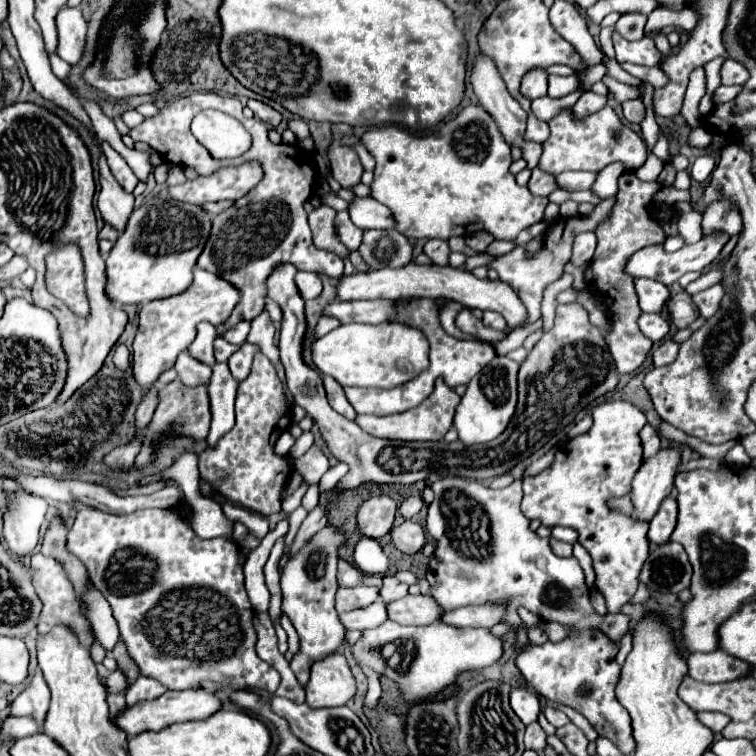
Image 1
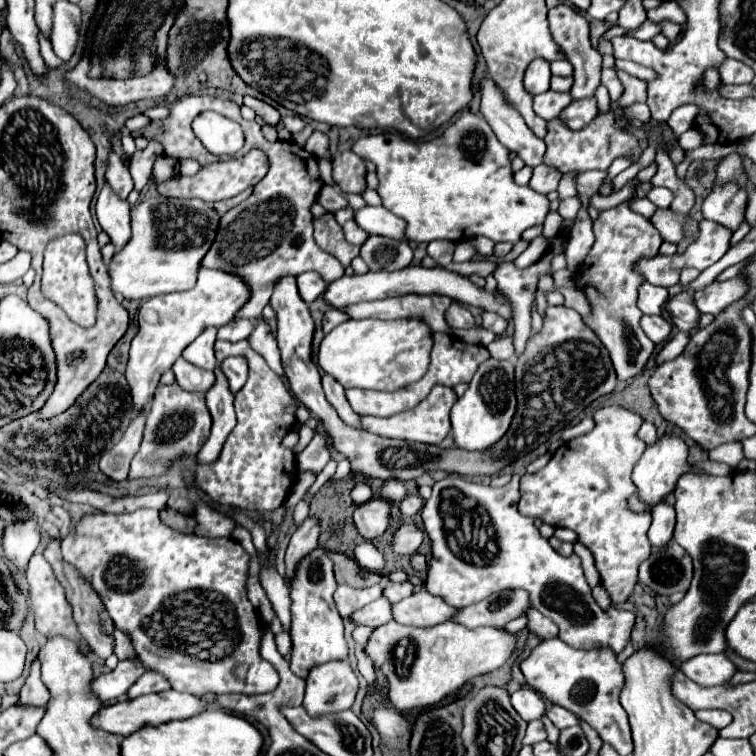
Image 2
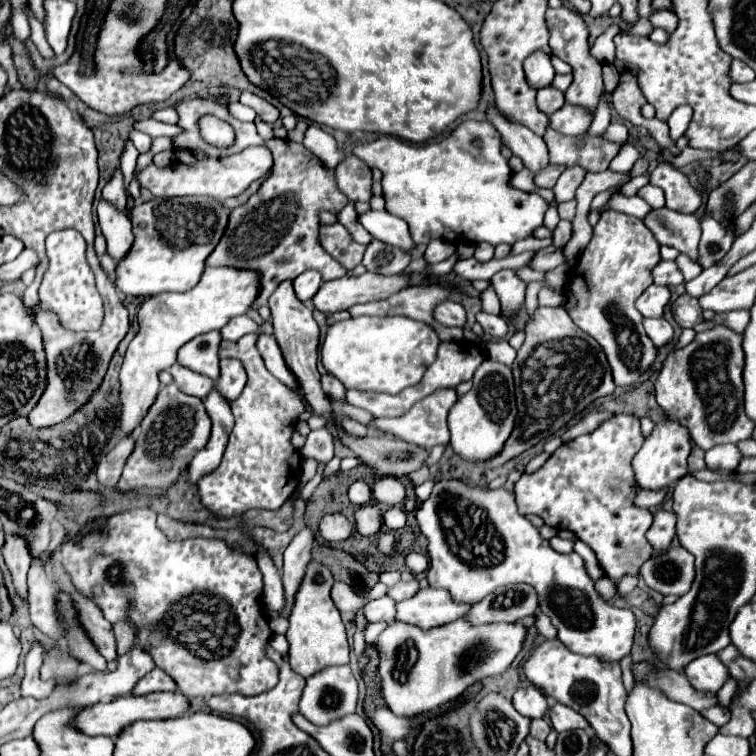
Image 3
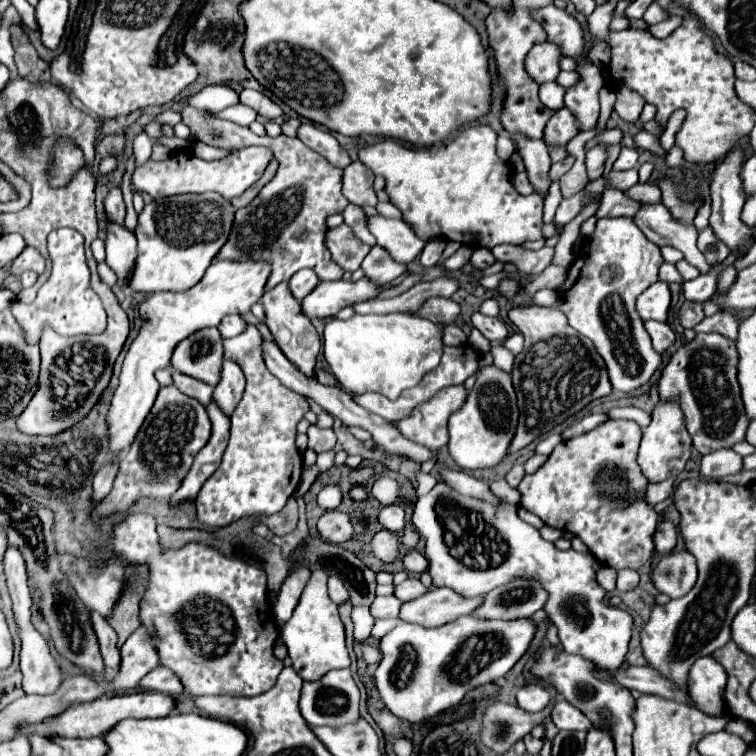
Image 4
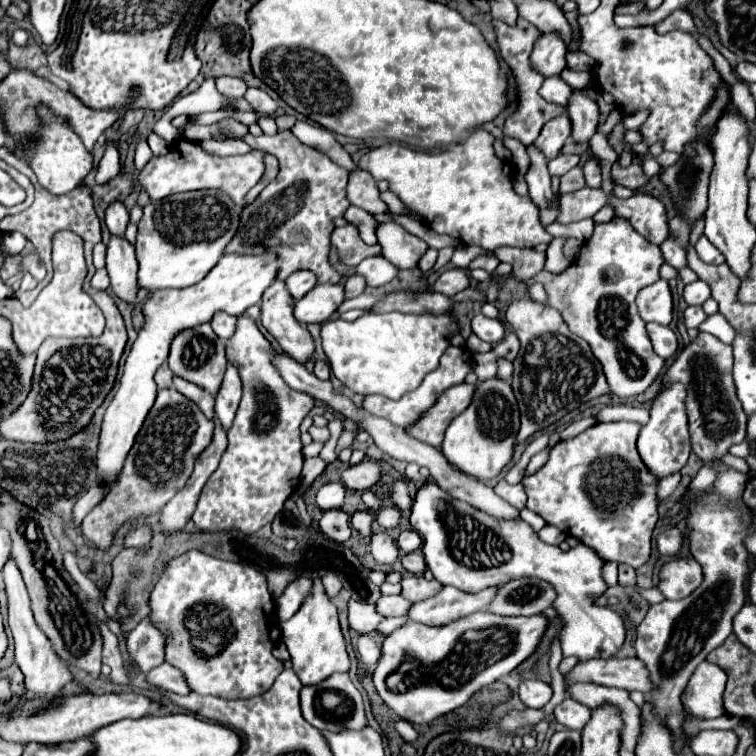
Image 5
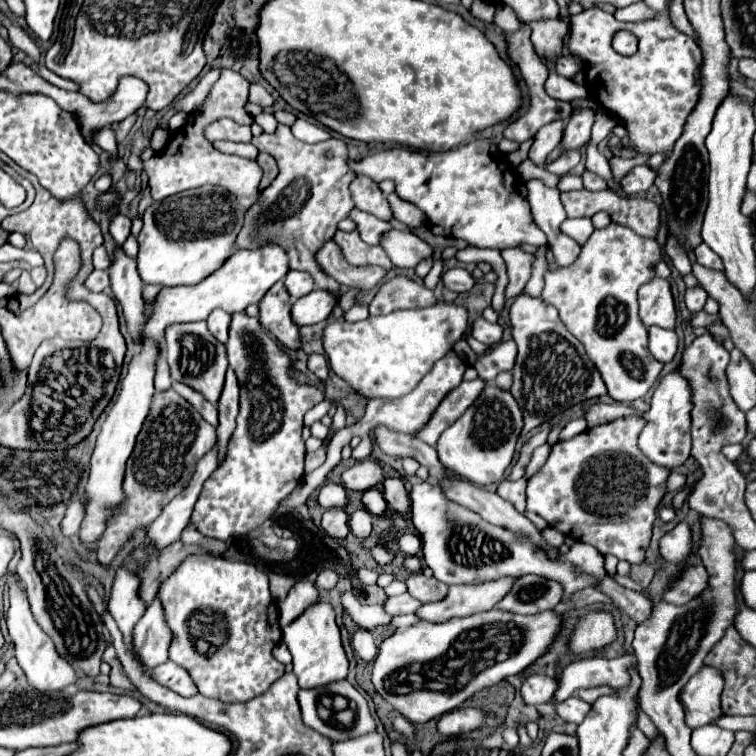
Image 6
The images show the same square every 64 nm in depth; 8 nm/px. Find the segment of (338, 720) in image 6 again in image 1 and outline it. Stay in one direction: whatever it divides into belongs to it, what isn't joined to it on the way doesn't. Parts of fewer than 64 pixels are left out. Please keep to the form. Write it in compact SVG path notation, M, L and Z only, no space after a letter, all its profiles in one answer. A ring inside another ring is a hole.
M334 652L312 664L310 682L306 686L306 702L312 708L344 706L356 692L354 676L344 654Z

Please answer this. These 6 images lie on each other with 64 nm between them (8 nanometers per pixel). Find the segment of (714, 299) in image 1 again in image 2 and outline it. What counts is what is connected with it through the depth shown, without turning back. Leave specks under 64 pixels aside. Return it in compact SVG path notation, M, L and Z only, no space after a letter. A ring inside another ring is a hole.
M732 278L726 282L710 284L708 288L704 288L704 292L694 292L694 300L702 314L716 316L746 292L748 292L748 284L742 278Z

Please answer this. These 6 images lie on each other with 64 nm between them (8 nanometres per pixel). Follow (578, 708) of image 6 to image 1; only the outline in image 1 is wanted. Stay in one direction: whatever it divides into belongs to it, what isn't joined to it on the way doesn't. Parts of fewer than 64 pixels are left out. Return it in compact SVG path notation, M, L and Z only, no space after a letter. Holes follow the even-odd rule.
M546 708L546 710L544 710L544 714L546 714L548 722L550 722L552 726L556 726L556 728L560 728L560 726L566 726L566 724L570 722L570 720L568 720L568 716L566 716L564 712L556 710L556 708Z

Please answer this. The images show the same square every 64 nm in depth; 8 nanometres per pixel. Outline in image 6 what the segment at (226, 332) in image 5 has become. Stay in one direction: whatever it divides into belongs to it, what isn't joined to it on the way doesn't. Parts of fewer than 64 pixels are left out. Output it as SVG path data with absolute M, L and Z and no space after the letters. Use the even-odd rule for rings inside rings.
M216 310L208 316L208 328L210 332L220 340L221 343L226 343L228 340L228 328L230 328L230 314L224 310Z

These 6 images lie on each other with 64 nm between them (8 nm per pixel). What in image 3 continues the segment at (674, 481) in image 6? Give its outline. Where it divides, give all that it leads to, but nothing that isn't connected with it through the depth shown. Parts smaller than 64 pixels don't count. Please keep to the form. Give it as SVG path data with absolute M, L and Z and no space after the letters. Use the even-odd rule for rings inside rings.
M640 490L640 492L636 494L636 498L634 498L634 504L636 504L638 508L646 508L646 510L650 510L650 508L654 508L654 506L662 504L662 500L664 500L666 492L668 492L668 490L658 490L658 492Z

